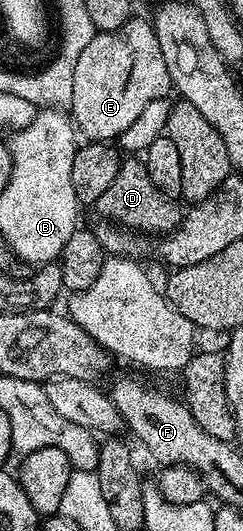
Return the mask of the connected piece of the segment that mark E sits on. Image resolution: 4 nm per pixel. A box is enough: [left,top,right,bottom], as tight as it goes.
[70,17,172,141]

